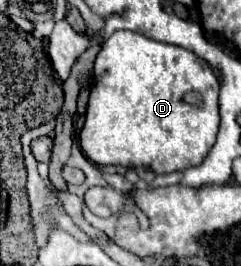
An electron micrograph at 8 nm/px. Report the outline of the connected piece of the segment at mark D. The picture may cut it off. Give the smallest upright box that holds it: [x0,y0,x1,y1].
[80,31,218,173]

